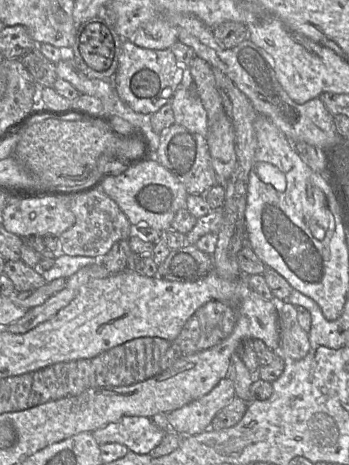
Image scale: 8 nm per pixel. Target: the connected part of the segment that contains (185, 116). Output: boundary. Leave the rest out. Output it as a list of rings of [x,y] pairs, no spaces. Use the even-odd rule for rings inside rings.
[[[187,68],[172,100],[174,123],[188,128],[206,138],[208,132],[207,112],[196,92],[196,85]]]

